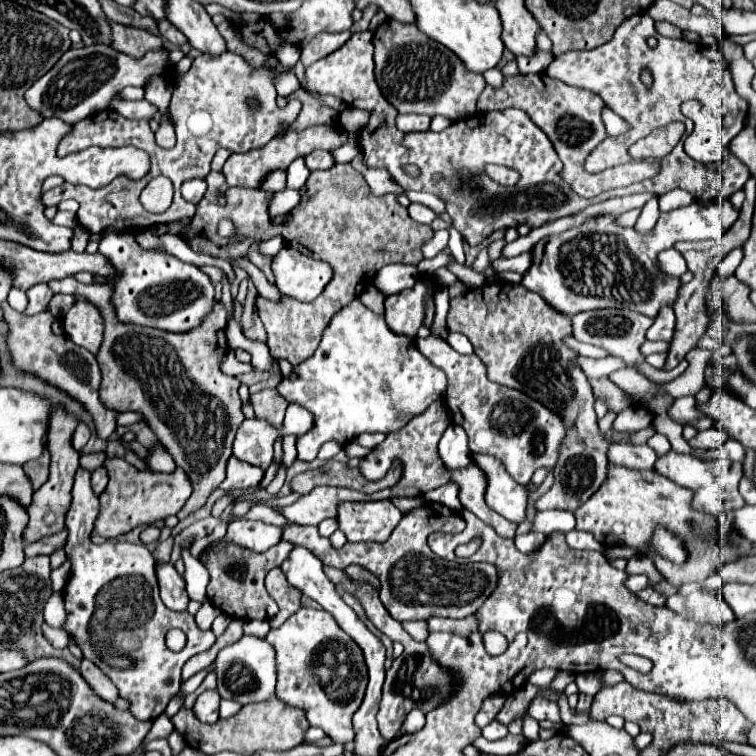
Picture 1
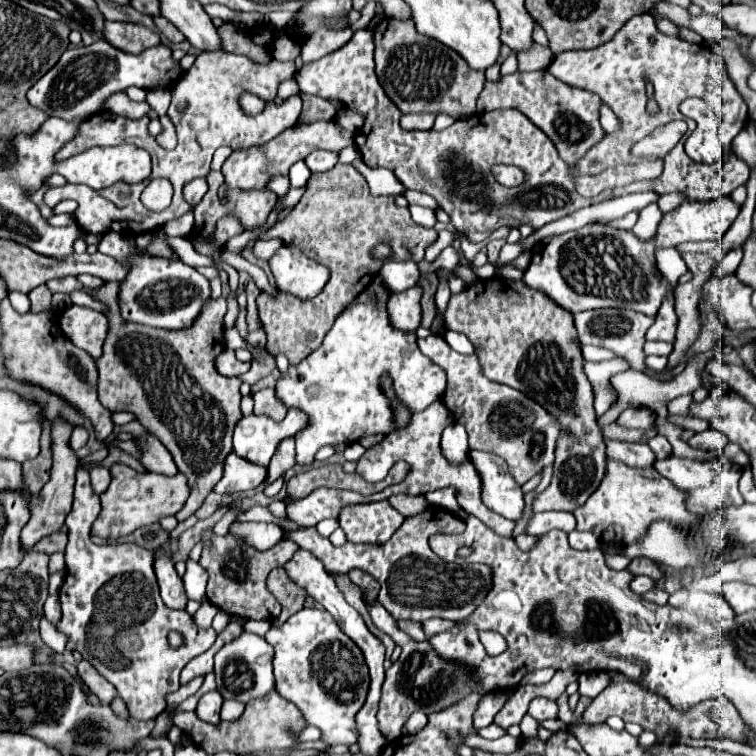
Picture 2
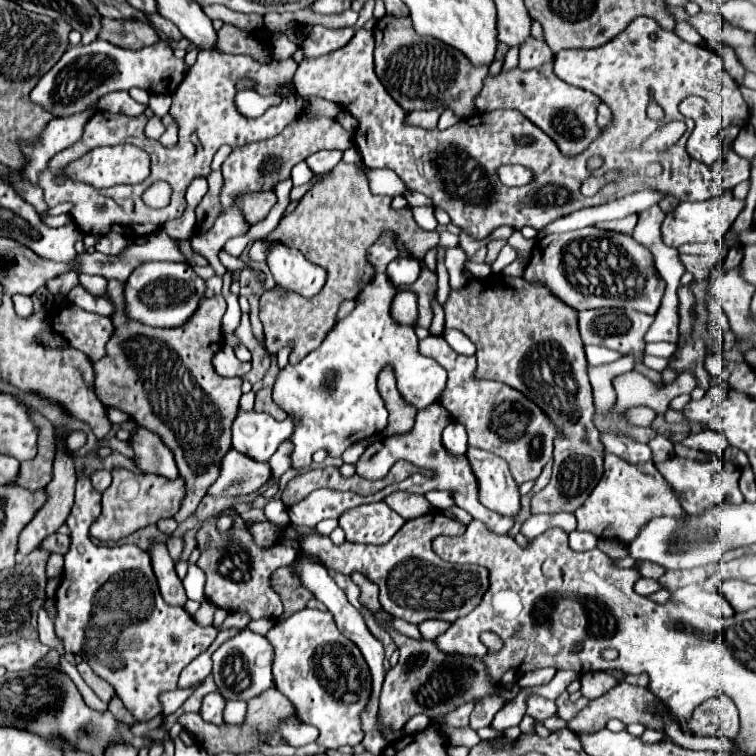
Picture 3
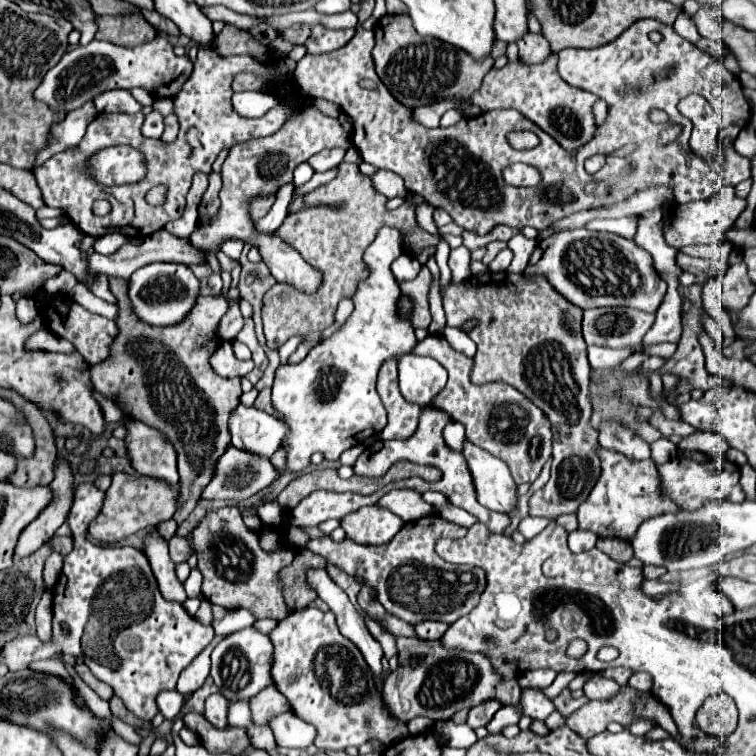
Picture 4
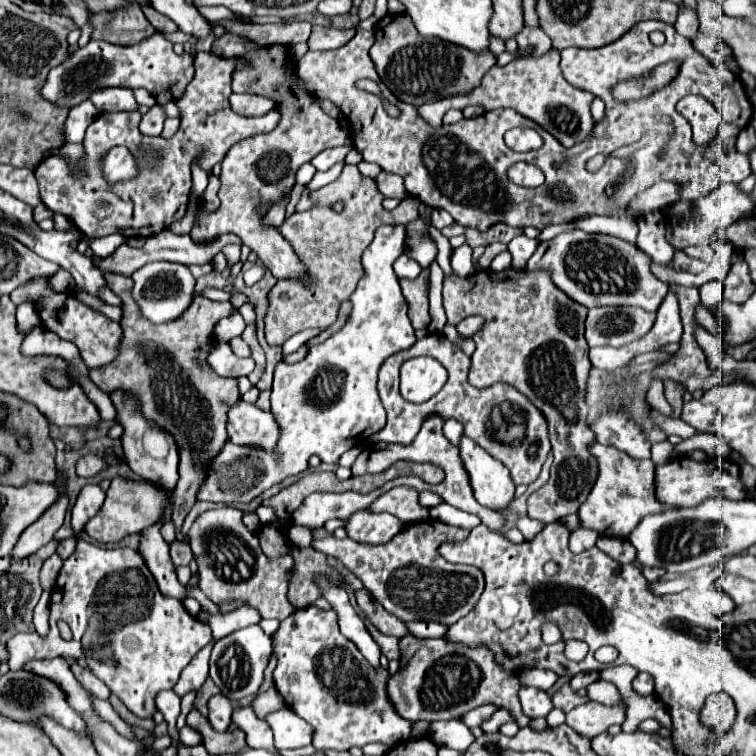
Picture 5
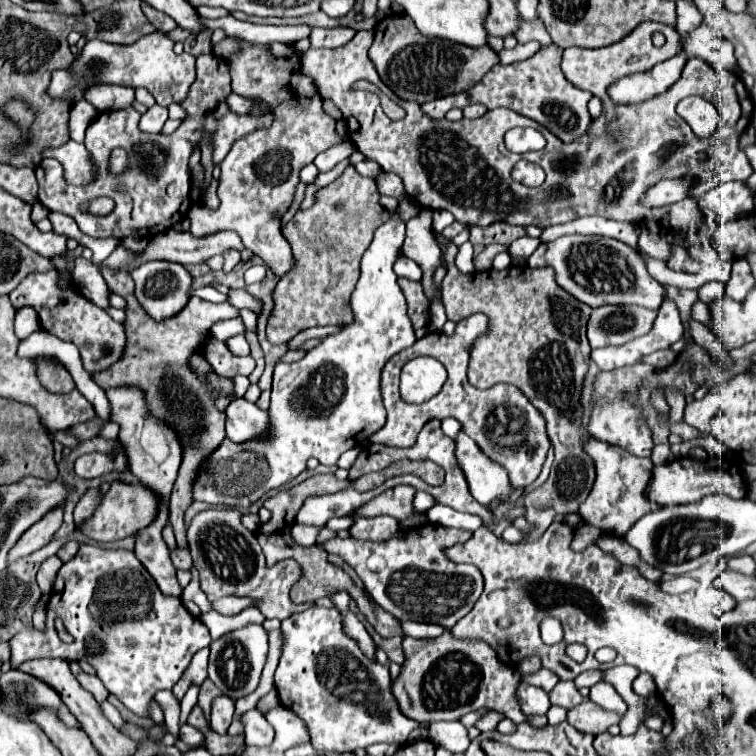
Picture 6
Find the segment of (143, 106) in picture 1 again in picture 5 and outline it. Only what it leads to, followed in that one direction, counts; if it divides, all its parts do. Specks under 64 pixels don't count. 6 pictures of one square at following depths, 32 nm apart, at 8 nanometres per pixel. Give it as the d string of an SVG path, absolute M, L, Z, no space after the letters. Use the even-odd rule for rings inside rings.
M106 88L94 92L92 98L98 112L134 112L138 110L138 102L134 100L132 90L128 88Z

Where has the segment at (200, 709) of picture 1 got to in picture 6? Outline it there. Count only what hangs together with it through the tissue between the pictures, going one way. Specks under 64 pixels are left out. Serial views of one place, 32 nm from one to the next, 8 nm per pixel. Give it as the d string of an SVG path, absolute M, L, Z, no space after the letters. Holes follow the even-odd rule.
M218 696L212 700L212 714L210 714L210 726L218 734L226 734L230 722L234 716L234 702L228 696Z

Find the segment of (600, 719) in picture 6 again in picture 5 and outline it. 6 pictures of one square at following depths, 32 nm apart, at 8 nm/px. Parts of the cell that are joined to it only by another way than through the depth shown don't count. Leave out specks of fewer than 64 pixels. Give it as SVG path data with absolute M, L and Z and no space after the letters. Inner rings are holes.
M586 702L566 714L566 724L582 736L594 738L602 734L610 724L622 724L626 720L626 702L606 706L600 702Z

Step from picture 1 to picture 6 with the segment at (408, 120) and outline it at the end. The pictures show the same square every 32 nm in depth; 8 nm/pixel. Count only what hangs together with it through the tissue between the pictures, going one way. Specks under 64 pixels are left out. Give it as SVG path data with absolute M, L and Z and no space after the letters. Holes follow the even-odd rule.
M550 44L544 48L544 52L534 54L528 60L514 62L508 66L496 64L482 80L472 88L472 92L462 92L460 96L444 96L440 100L432 100L422 106L424 116L428 116L434 122L440 122L444 114L450 108L466 108L468 104L484 104L488 110L494 108L510 108L526 118L536 120L544 128L548 128L556 138L562 142L570 144L584 136L592 124L592 116L588 112L588 102L592 98L590 92L584 92L576 86L572 86L562 70L560 70L560 60L562 60L562 50Z

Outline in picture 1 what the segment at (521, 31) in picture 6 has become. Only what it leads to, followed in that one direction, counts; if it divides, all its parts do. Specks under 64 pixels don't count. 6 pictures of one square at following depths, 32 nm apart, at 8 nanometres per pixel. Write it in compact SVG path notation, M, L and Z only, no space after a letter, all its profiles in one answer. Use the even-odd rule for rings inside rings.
M536 50L536 56L532 56L530 60L528 60L528 58L522 58L522 56L516 58L518 68L520 68L522 74L542 74L552 60L554 60L552 54L540 52L540 50Z

